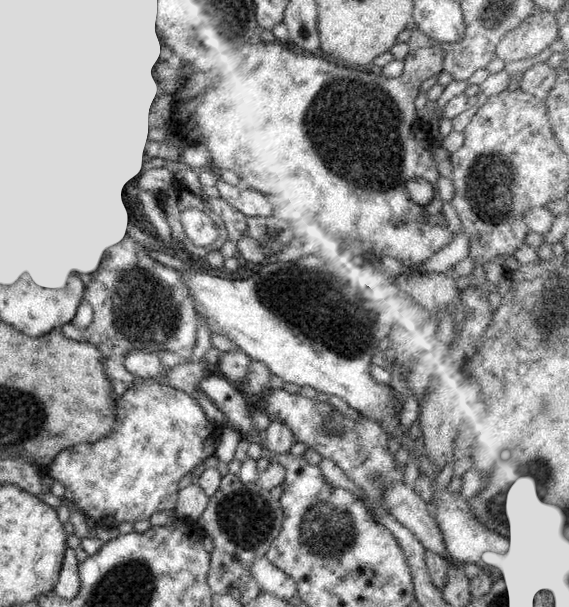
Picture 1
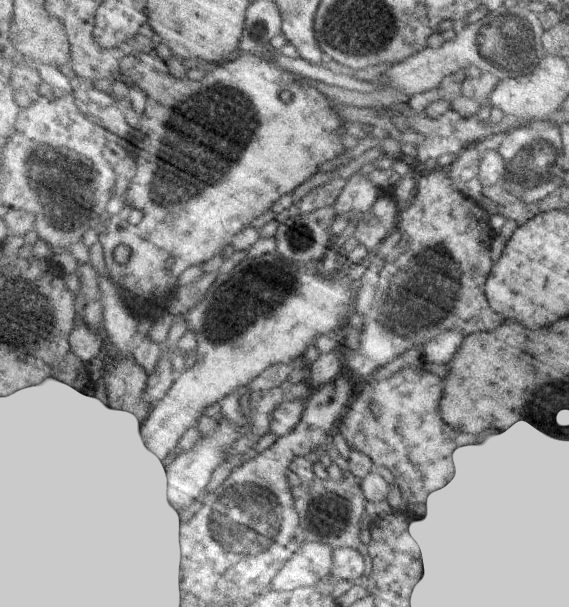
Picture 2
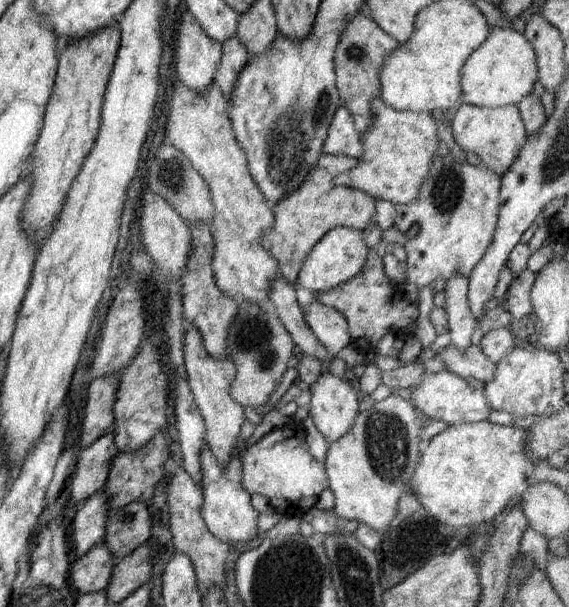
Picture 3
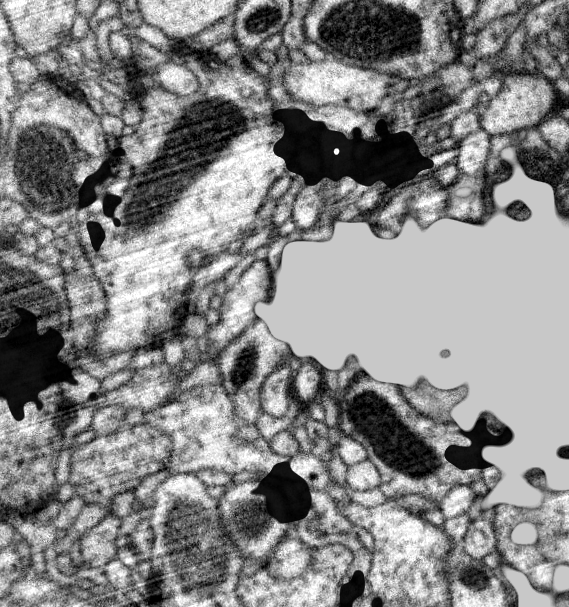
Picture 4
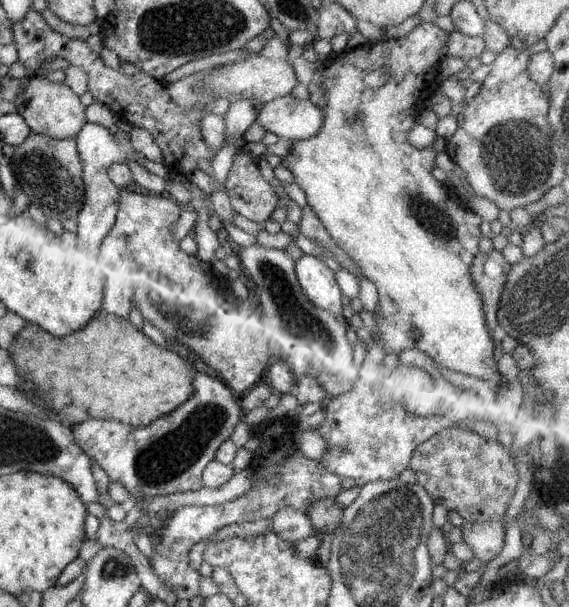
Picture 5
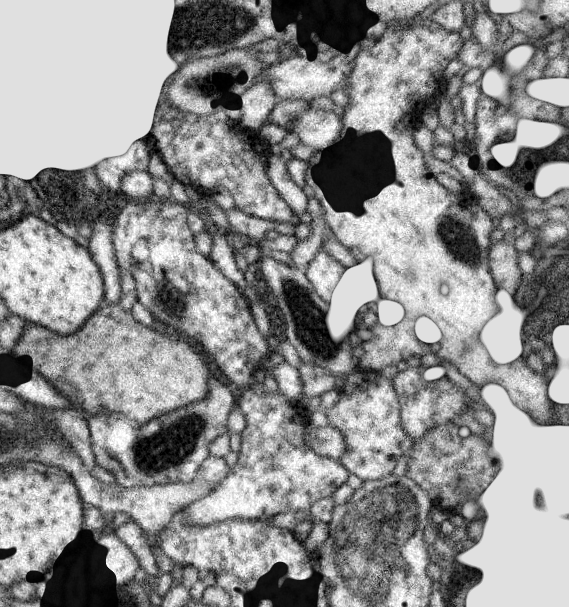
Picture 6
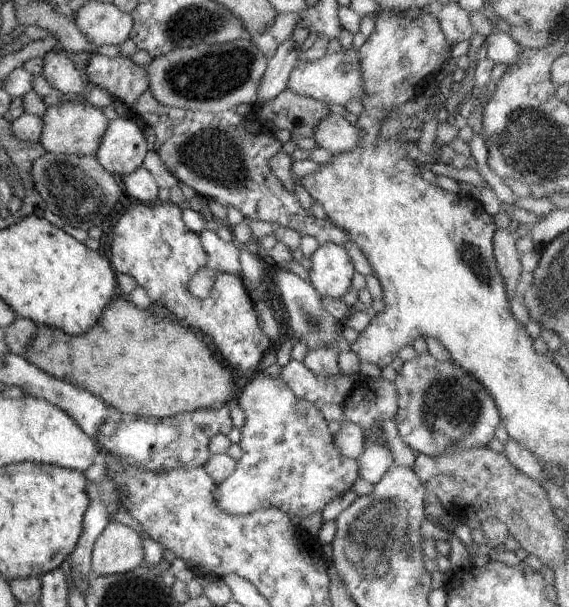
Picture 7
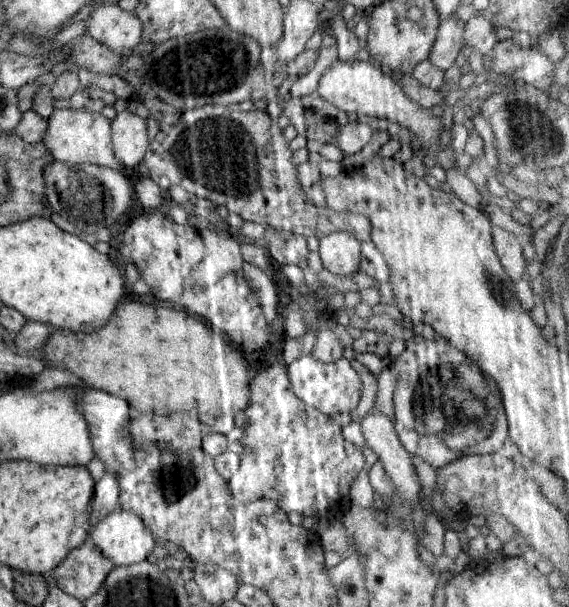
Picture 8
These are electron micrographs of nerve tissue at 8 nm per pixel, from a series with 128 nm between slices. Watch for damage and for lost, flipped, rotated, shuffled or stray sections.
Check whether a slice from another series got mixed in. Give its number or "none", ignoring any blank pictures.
3

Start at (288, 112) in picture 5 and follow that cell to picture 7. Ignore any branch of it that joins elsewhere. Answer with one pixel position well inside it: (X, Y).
(335, 133)

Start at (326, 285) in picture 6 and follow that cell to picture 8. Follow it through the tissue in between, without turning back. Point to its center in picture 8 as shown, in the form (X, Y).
(341, 253)

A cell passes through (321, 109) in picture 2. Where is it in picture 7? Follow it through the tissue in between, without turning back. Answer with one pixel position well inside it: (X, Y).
(433, 250)

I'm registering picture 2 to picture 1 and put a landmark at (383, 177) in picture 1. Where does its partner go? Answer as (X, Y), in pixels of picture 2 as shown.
(181, 184)

